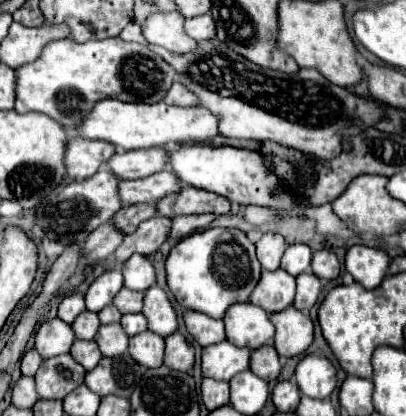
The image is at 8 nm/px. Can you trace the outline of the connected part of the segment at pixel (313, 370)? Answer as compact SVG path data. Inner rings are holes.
M319 355L303 357L295 369L295 379L299 391L313 399L329 397L337 385L333 363L327 357Z

